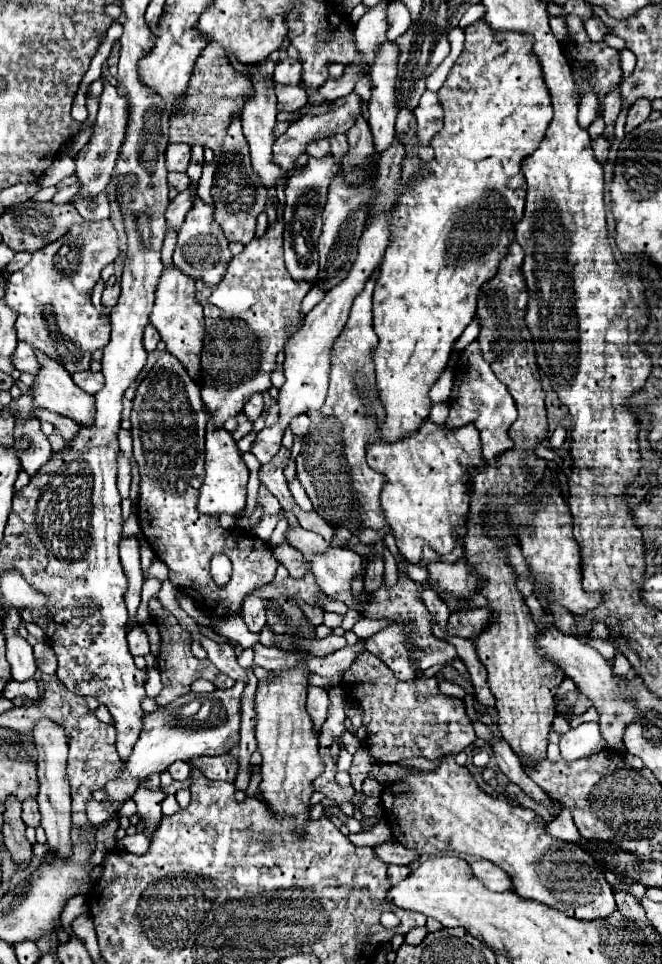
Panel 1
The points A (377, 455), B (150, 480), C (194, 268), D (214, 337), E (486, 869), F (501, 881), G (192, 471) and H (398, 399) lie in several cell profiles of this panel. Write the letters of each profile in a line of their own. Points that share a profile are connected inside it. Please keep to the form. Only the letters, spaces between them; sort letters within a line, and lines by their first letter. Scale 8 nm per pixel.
A
B G
C
D
E F
H

